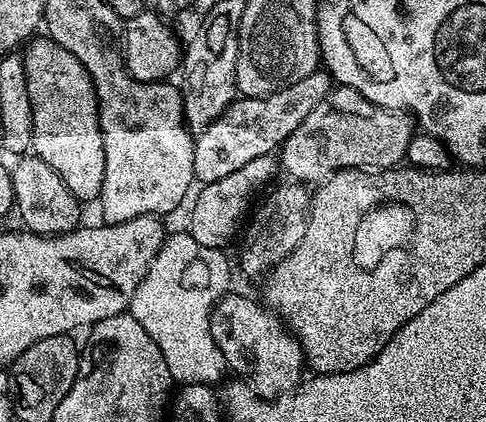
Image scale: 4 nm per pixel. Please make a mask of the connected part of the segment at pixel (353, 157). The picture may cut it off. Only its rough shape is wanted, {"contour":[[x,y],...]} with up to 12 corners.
{"contour":[[335,86],[281,145],[295,182],[404,163],[410,115]]}

